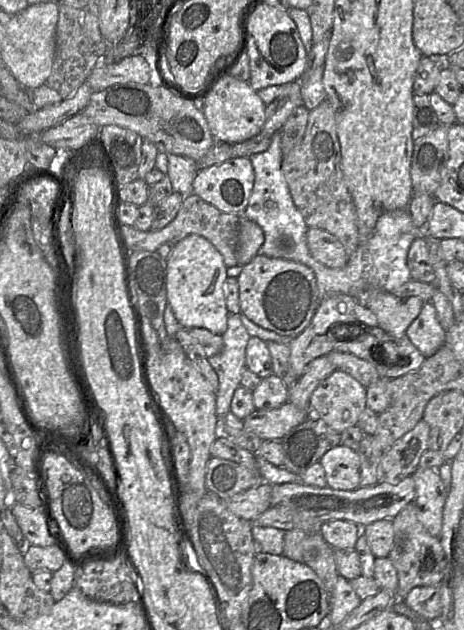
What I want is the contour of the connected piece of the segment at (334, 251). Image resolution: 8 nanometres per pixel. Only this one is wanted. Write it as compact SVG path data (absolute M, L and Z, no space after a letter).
M309 227L306 240L311 256L329 268L343 268L349 261L341 242L329 232Z

